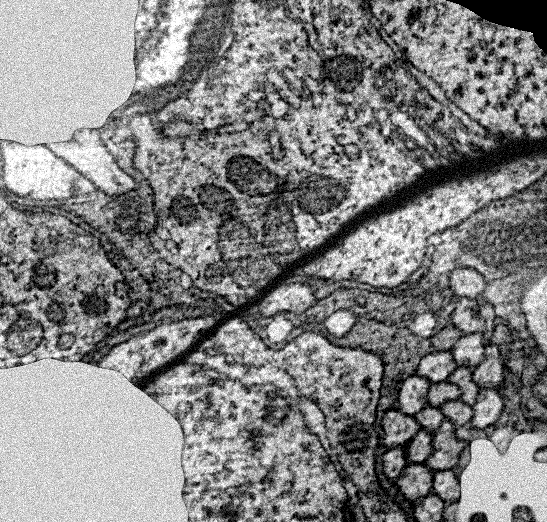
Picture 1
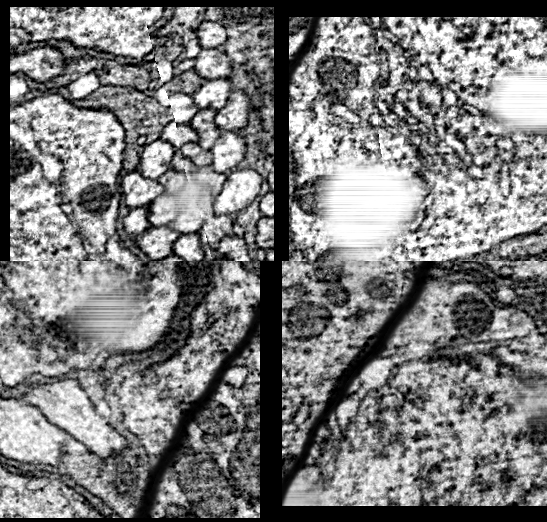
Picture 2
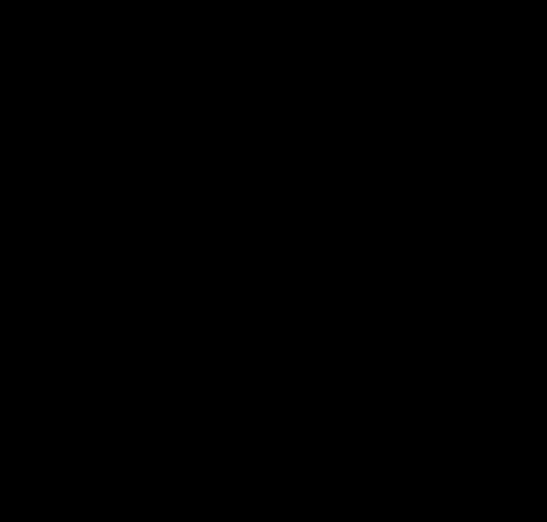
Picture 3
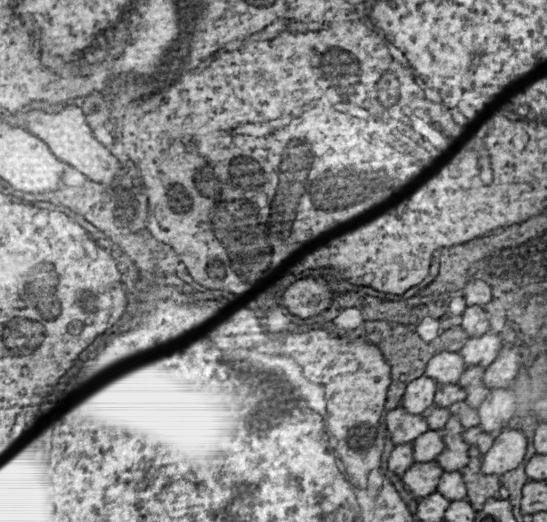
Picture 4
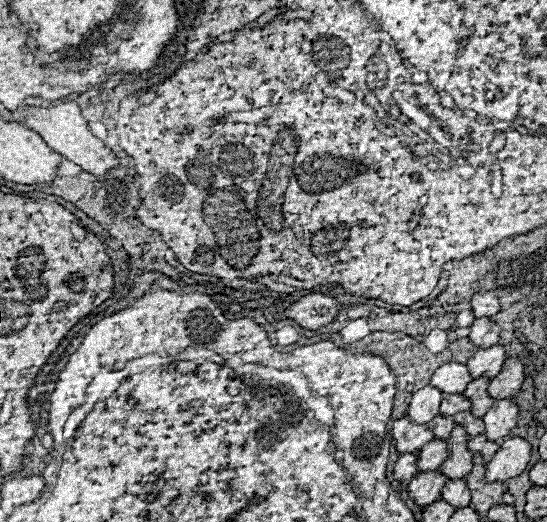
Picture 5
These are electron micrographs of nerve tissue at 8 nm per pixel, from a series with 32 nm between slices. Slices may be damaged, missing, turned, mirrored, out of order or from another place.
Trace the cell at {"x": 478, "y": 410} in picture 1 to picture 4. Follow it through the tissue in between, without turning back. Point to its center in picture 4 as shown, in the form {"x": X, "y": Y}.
{"x": 496, "y": 412}

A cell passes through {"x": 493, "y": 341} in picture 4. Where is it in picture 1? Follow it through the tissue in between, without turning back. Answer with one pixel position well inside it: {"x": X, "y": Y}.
{"x": 469, "y": 352}

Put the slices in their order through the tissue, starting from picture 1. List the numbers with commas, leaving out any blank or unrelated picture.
1, 2, 5, 4

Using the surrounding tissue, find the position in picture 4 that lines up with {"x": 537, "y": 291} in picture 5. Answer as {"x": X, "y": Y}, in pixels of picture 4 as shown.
{"x": 529, "y": 280}

